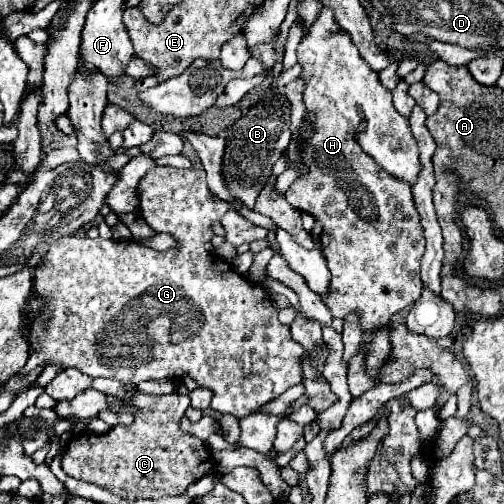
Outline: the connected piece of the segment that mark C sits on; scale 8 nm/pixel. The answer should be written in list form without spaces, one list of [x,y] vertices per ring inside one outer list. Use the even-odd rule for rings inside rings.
[[[136,392],[132,402],[140,406],[140,414],[134,414],[132,426],[114,426],[106,434],[82,432],[68,440],[62,452],[62,470],[68,476],[98,484],[126,500],[158,500],[162,496],[184,494],[188,484],[214,472],[214,458],[206,444],[180,430],[178,422],[190,406],[188,396],[150,396]]]

